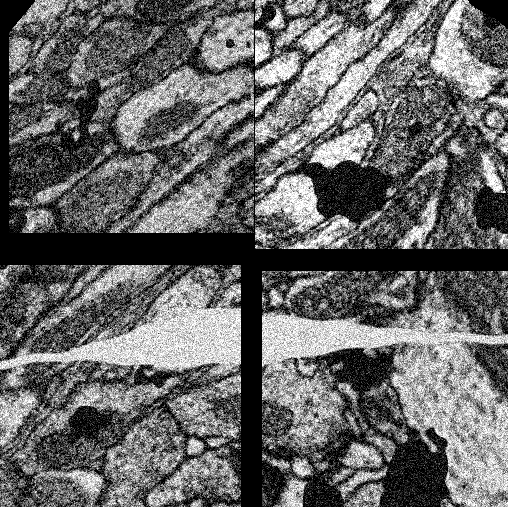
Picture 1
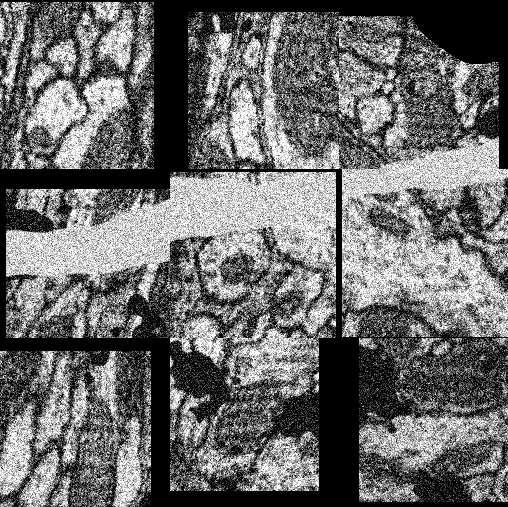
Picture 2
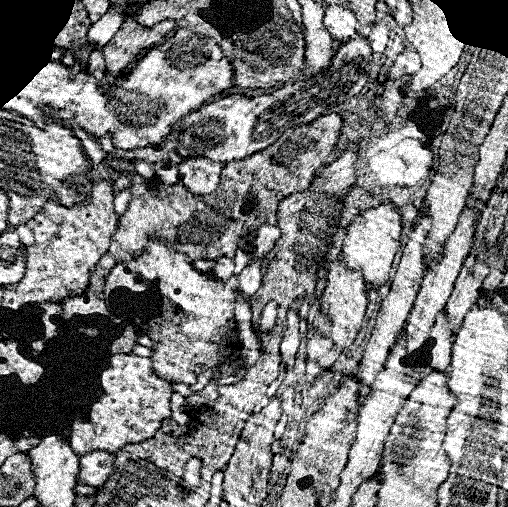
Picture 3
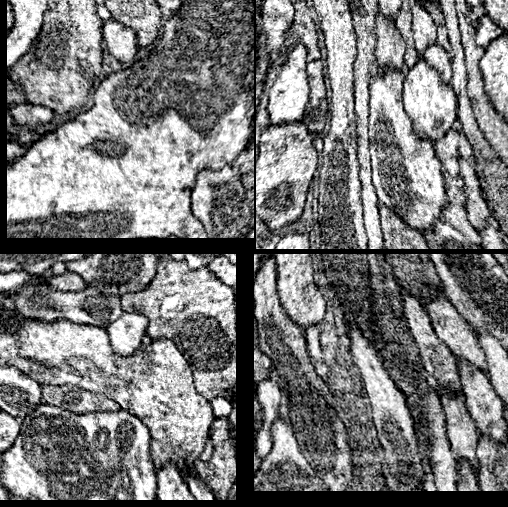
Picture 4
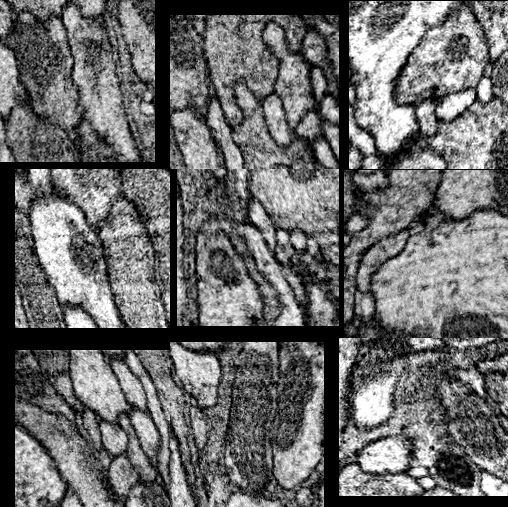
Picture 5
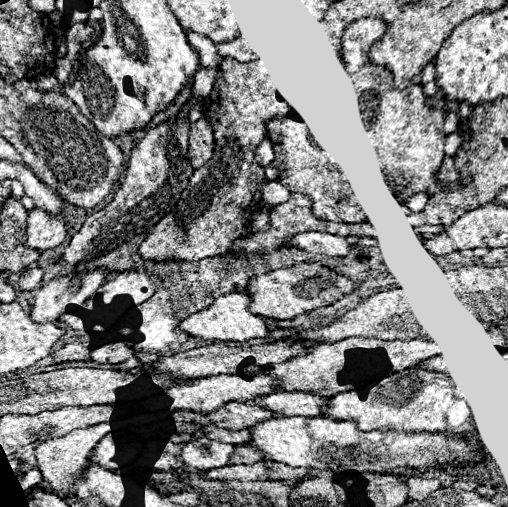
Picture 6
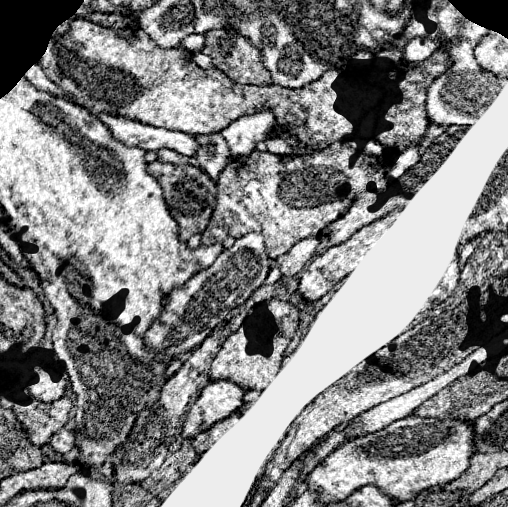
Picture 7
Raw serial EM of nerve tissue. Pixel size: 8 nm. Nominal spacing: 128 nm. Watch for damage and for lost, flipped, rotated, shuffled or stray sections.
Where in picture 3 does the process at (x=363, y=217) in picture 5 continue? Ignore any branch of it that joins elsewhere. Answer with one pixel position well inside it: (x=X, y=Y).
(x=223, y=268)

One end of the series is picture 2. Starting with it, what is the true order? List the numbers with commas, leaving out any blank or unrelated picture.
2, 4, 7, 1, 5, 6, 3

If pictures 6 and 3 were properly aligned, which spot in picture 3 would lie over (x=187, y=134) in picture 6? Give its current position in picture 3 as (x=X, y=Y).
(x=192, y=164)

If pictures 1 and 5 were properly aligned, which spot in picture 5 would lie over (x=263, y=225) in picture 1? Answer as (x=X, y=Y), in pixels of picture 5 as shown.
(x=226, y=269)

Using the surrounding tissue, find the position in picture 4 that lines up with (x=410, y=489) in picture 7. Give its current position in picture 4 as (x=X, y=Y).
(x=435, y=174)

